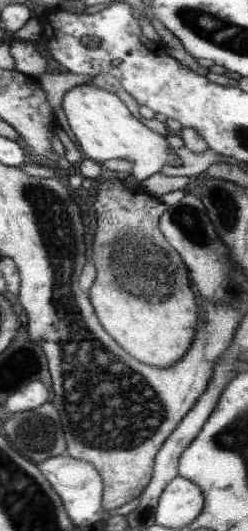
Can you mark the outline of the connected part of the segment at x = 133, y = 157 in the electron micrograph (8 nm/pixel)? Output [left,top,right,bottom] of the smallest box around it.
[61,85,171,182]

